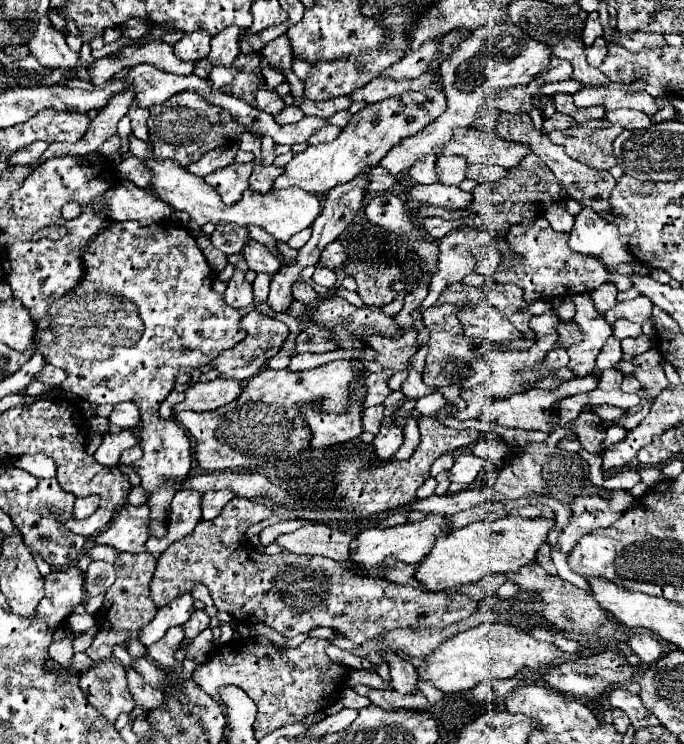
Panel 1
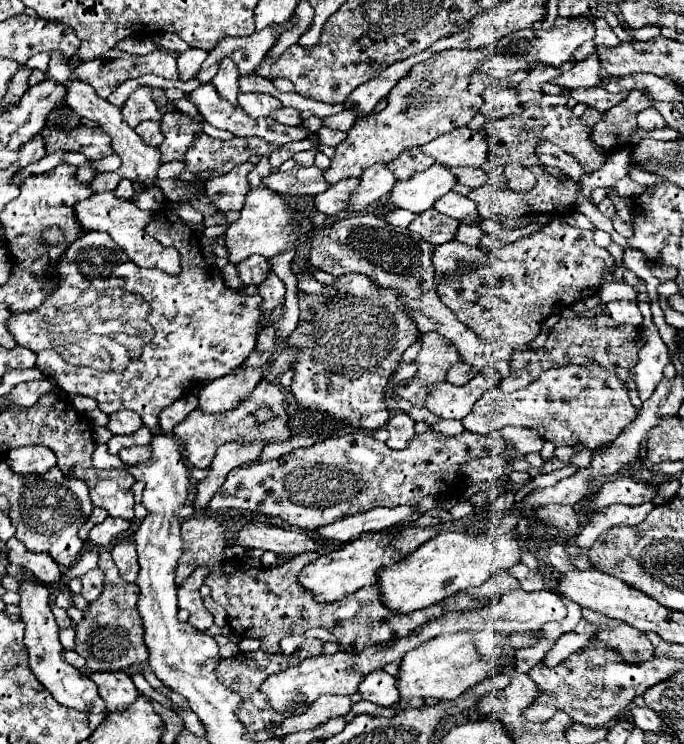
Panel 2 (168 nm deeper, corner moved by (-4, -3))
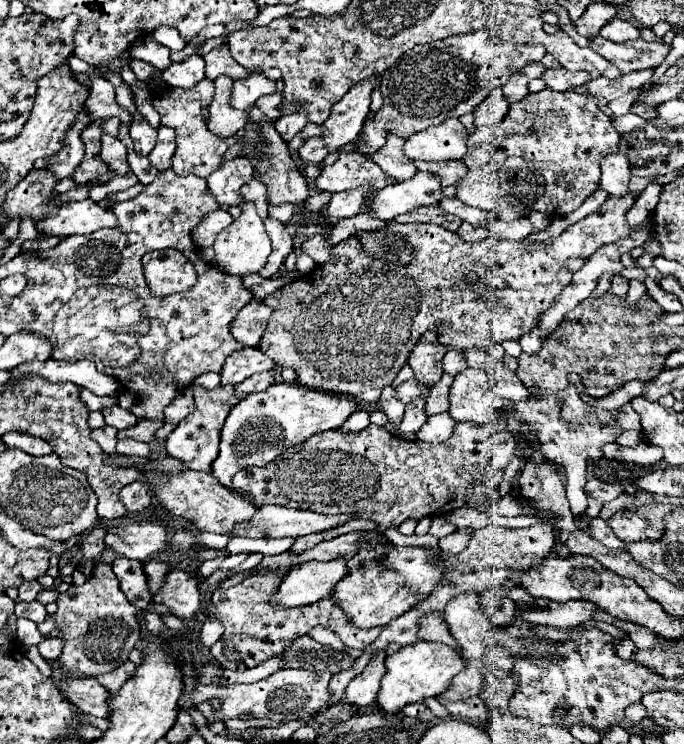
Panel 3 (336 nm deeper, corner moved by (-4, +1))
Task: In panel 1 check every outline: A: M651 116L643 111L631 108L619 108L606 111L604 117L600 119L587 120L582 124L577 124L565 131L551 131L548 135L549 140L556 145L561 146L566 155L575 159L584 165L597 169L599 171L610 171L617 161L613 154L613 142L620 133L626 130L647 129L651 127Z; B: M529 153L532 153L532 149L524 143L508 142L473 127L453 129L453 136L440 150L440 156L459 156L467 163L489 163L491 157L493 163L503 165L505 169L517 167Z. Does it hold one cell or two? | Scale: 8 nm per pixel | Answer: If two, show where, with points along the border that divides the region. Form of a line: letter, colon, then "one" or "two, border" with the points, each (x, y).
A: two, border (604, 116), (607, 120), (619, 124), (625, 130)
B: one

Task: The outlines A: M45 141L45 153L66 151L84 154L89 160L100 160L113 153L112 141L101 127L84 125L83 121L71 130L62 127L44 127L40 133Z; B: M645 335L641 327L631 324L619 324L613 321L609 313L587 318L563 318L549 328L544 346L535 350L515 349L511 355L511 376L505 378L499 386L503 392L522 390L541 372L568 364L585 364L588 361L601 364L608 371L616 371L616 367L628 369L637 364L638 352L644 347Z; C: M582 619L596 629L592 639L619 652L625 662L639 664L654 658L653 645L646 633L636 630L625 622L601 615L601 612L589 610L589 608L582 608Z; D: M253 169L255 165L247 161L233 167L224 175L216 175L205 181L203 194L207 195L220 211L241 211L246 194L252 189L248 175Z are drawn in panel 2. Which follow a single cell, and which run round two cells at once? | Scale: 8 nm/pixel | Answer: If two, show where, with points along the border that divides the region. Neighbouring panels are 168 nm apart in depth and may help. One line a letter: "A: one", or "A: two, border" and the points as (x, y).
A: one
B: one
C: one
D: one

